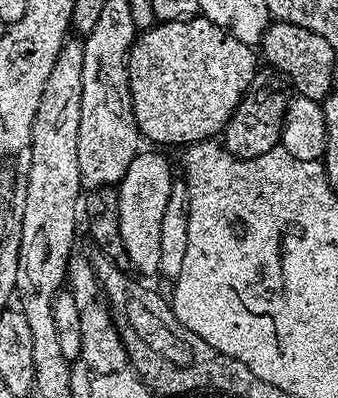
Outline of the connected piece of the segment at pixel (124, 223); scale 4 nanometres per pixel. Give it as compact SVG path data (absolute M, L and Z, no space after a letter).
M147 150L130 160L130 168L126 168L126 176L122 176L118 184L118 228L122 228L122 244L126 244L129 267L155 275L160 268L162 215L166 213L166 200L170 200L174 175L171 164L162 155L155 154L160 152Z

